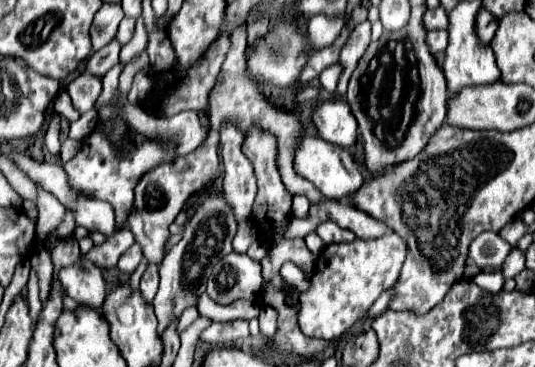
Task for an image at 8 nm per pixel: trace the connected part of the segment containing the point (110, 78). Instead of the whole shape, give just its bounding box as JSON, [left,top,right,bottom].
[95,63,125,109]

